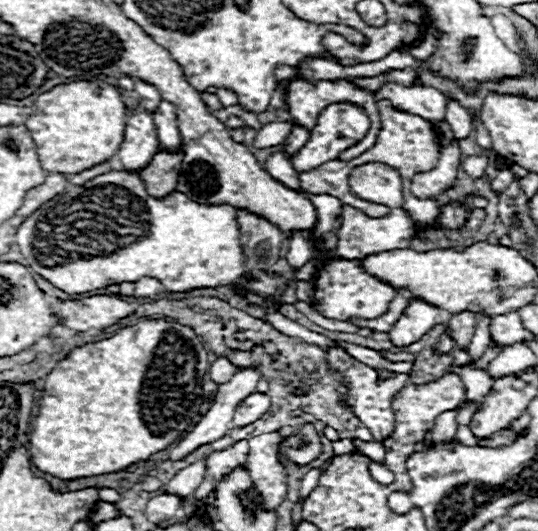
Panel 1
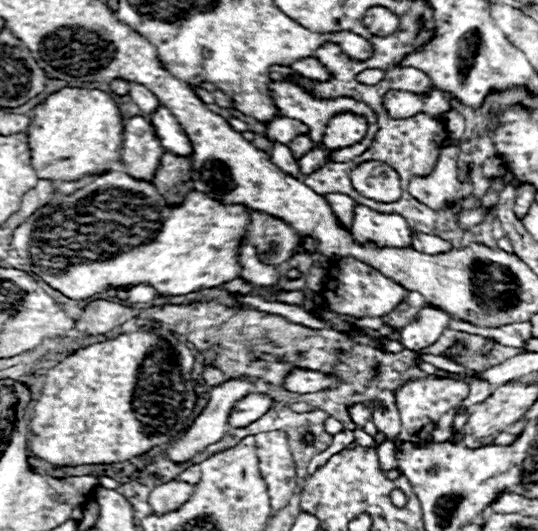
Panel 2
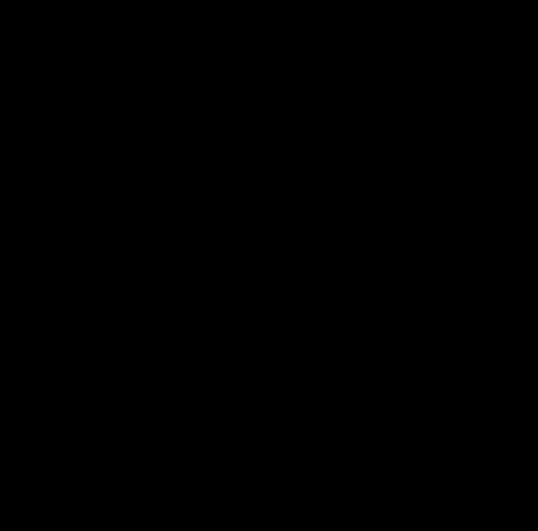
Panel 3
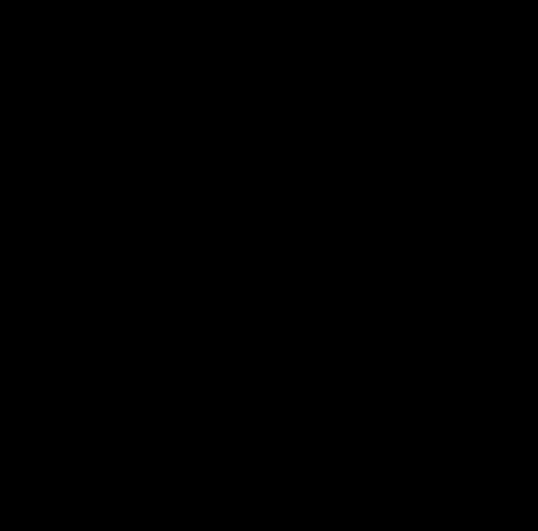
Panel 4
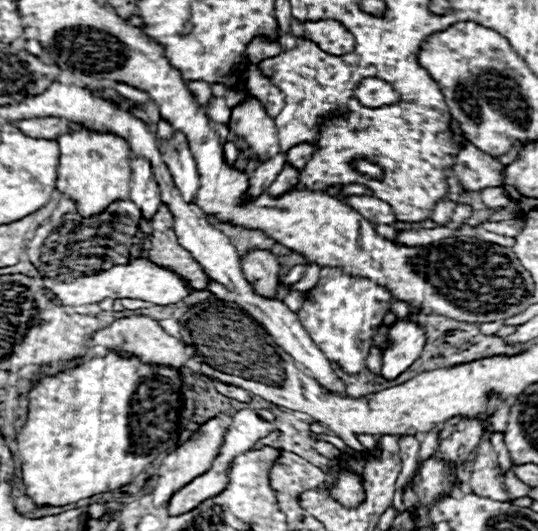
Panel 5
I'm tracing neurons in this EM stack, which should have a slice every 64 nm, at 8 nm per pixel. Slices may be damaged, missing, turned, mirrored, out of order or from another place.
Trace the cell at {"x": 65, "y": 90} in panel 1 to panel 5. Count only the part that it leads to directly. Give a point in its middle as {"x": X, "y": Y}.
{"x": 94, "y": 170}

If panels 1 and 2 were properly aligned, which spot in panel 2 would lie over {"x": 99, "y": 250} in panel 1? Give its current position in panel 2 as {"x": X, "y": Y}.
{"x": 99, "y": 252}

